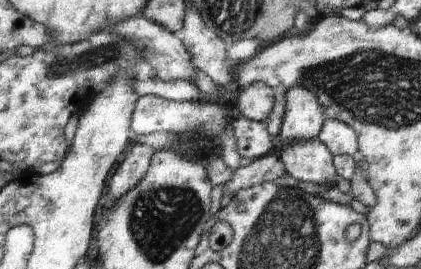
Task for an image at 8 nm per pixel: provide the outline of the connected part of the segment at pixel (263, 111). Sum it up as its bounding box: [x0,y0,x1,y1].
[236,82,273,122]

